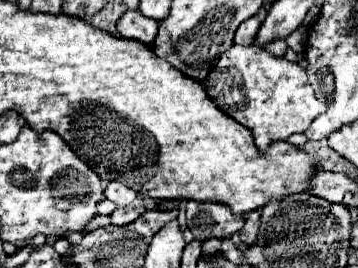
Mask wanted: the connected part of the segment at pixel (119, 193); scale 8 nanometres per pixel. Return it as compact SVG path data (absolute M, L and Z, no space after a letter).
M109 182L105 188L105 198L115 202L117 206L127 206L137 198L137 194L135 194L135 190L131 190L129 186L125 186L121 182Z

